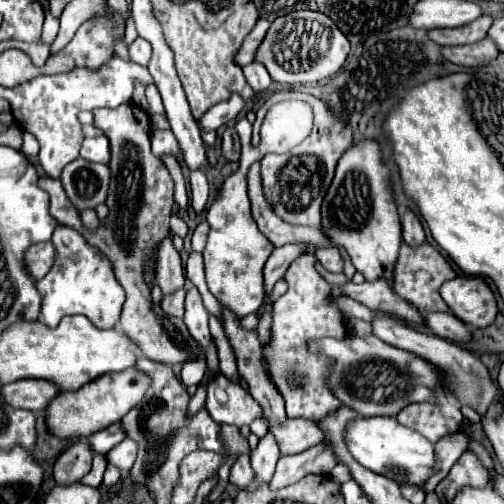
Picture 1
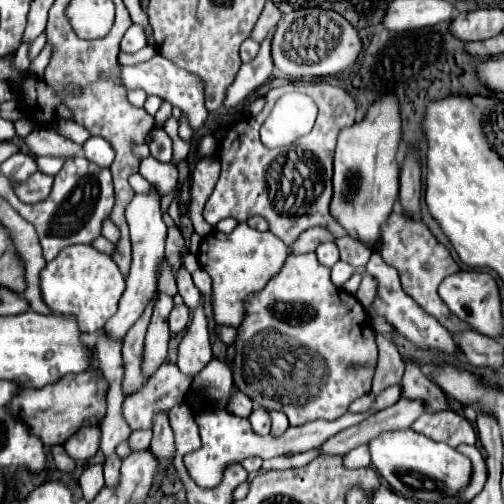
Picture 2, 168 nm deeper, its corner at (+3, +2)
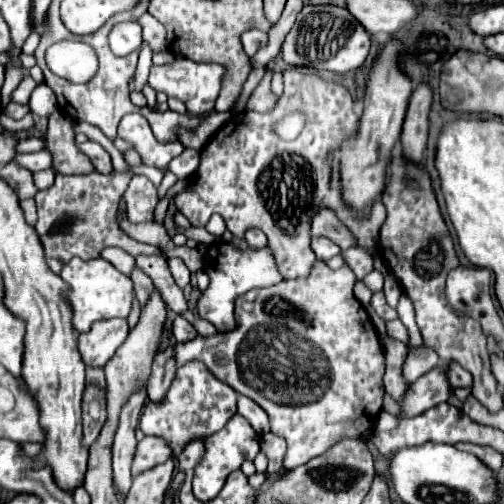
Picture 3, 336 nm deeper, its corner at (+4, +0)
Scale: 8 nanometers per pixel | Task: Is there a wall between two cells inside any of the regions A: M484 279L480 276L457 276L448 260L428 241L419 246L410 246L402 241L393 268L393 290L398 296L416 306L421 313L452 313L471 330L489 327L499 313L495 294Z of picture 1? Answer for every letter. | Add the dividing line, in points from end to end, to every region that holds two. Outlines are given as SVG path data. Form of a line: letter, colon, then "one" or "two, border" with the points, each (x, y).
A: two, border (456, 275), (448, 279), (438, 291), (451, 312)

